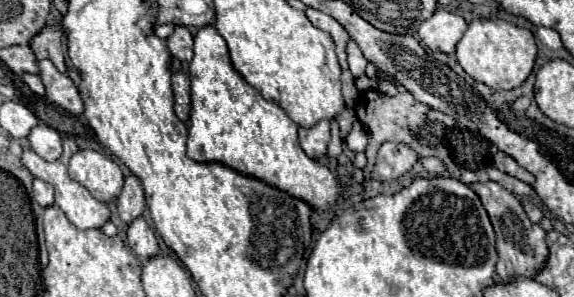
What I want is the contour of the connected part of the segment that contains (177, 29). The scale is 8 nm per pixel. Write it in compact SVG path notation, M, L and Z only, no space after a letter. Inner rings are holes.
M174 26L174 32L166 40L168 50L180 62L190 62L194 56L194 38L186 26Z

